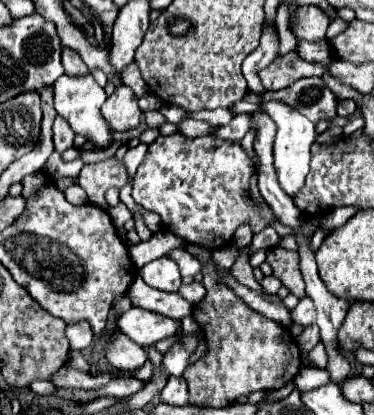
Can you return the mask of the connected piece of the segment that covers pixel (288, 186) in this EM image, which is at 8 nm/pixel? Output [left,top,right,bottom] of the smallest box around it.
[262,102,316,198]

